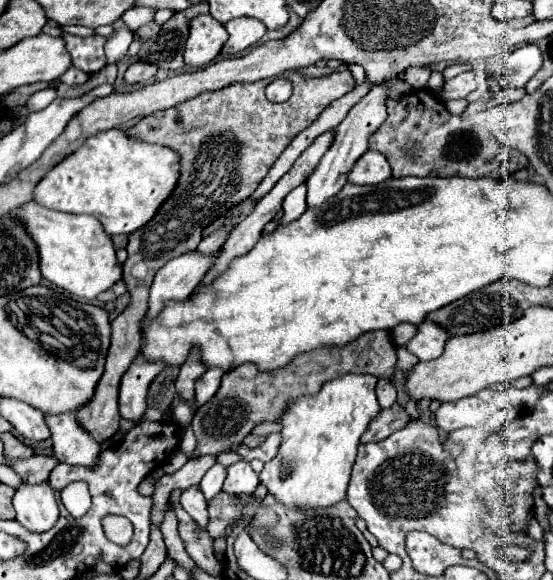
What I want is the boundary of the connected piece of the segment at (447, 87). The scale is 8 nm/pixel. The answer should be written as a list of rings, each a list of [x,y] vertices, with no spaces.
[[[470,70],[470,72],[458,74],[458,76],[452,78],[452,80],[446,80],[440,98],[442,98],[444,102],[456,100],[456,98],[466,98],[472,90],[476,90],[476,76],[474,76],[474,72]]]

